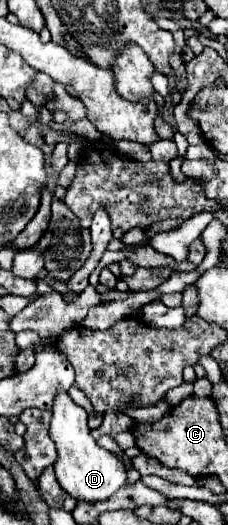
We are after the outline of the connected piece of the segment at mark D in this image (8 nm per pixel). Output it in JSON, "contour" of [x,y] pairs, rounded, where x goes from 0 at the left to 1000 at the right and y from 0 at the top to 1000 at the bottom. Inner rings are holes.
{"contour":[[[259,747],[259,754],[241,758],[215,827],[241,838],[259,865],[241,880],[250,918],[338,956],[390,956],[390,960],[452,956],[487,949],[557,918],[548,884],[504,865],[425,850],[382,811],[382,785],[355,773],[338,773],[294,747]]]}

